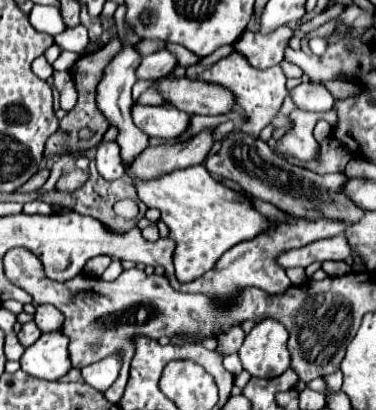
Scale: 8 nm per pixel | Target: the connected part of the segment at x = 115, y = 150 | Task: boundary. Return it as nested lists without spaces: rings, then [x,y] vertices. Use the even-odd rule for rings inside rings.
[[[107,141],[101,143],[97,147],[97,155],[95,155],[95,163],[99,173],[105,179],[119,179],[125,173],[123,167],[123,159],[121,159],[121,151],[119,151],[119,143],[117,141]]]

